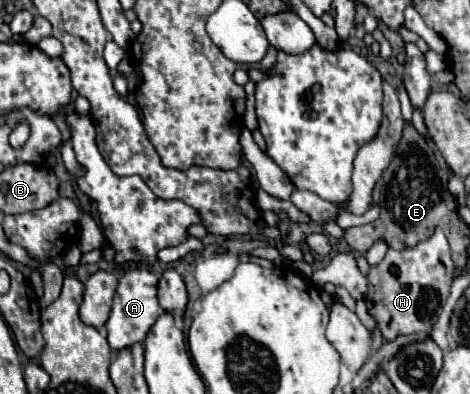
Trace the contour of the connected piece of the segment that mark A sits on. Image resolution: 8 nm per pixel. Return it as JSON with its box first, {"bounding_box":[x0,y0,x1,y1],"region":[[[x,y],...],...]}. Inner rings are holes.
{"bounding_box":[106,266,162,350],"region":[[[144,266],[128,268],[122,274],[122,278],[118,280],[112,312],[110,312],[110,318],[106,322],[108,342],[114,350],[122,350],[126,346],[132,346],[134,342],[142,342],[146,338],[150,326],[162,314],[162,308],[160,308],[158,298],[156,298],[156,286],[158,286],[158,276]]]}

